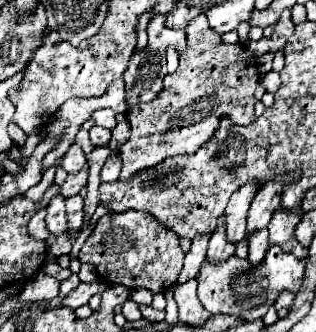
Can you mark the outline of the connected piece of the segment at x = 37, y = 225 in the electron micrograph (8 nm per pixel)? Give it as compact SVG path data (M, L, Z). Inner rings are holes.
M41 208L41 210L37 210L35 216L29 220L29 234L31 234L33 238L47 240L49 230L47 230L47 226L45 226L45 214L47 214L47 210Z

